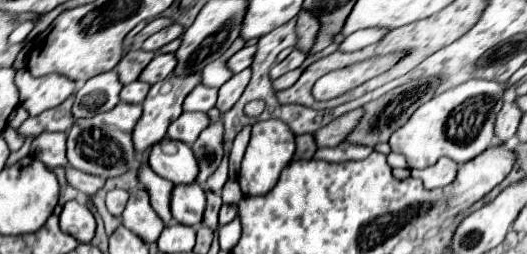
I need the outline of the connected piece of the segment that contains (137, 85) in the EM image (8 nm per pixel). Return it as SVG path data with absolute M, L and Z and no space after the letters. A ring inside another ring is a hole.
M133 81L129 85L125 85L119 93L121 101L127 101L127 103L141 103L145 99L145 95L149 93L149 85L143 83L143 81Z

